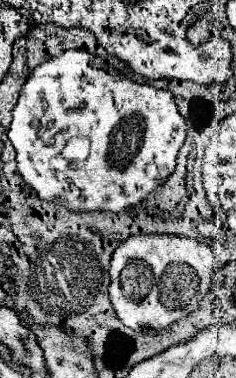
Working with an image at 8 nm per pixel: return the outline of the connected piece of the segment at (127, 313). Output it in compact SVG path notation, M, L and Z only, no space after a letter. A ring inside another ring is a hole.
M133 235L111 257L109 299L121 323L133 331L167 331L199 309L215 269L217 259L205 243L175 235Z

